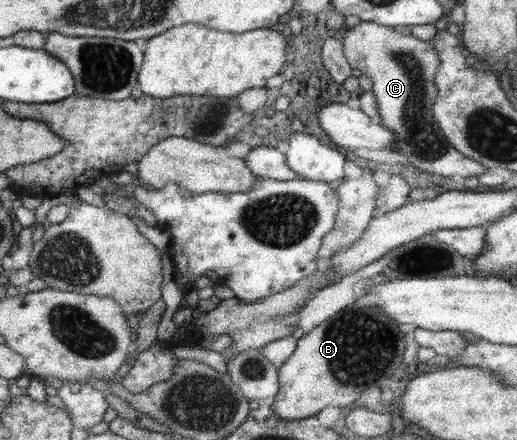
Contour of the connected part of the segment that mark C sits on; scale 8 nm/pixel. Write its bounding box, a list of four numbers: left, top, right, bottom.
[342,22,486,178]

